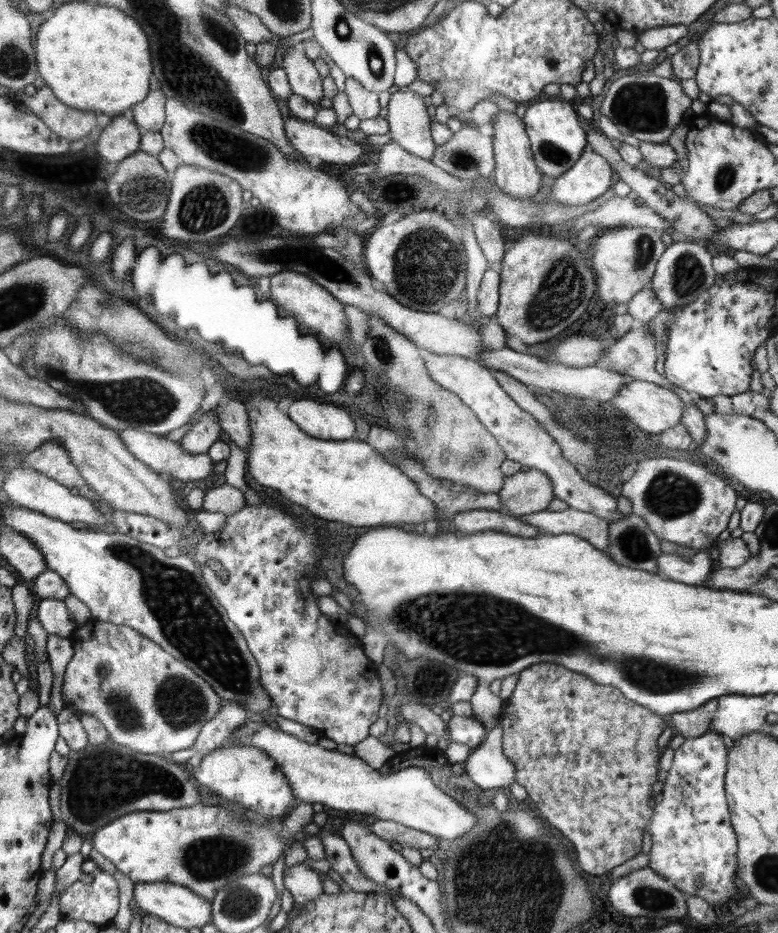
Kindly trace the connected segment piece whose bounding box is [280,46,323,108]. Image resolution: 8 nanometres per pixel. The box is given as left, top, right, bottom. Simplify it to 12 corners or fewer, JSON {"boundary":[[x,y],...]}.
{"boundary":[[301,47],[286,52],[281,68],[292,92],[318,108],[323,79]]}

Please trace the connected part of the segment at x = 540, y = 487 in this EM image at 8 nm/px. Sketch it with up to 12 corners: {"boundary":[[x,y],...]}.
{"boundary":[[529,469],[506,476],[498,498],[519,518],[548,509],[548,475]]}

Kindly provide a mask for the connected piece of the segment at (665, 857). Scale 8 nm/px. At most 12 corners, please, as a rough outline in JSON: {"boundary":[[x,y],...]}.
{"boundary":[[686,738],[646,831],[649,867],[711,905],[740,891],[728,751]]}

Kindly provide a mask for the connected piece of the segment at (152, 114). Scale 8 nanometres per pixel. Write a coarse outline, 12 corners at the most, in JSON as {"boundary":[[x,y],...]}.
{"boundary":[[151,90],[132,107],[138,128],[158,132],[165,123],[166,96]]}

